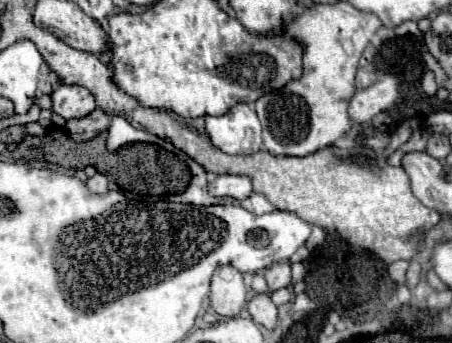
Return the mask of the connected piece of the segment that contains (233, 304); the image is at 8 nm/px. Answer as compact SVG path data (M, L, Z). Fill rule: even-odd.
M231 265L215 269L211 279L211 307L221 317L237 317L245 307L247 291L241 273Z

